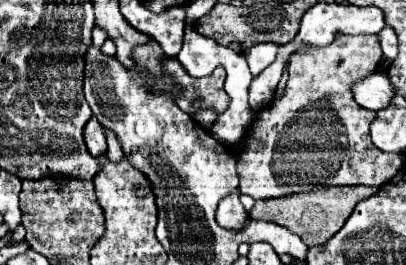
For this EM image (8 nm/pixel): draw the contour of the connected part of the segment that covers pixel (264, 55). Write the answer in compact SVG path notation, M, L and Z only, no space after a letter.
M258 43L258 45L250 47L250 51L244 53L254 77L258 77L270 63L274 63L274 59L278 55L278 47L280 45L276 45L276 43Z

